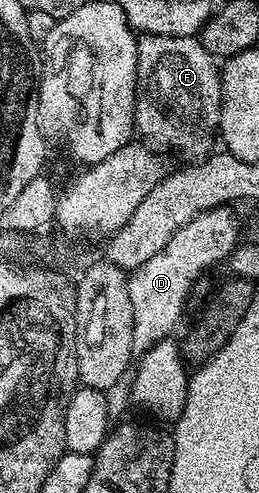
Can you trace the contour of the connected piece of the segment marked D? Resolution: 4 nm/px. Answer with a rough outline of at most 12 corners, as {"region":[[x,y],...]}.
{"region":[[232,205],[128,275],[134,355],[166,341],[204,270],[242,241]]}

